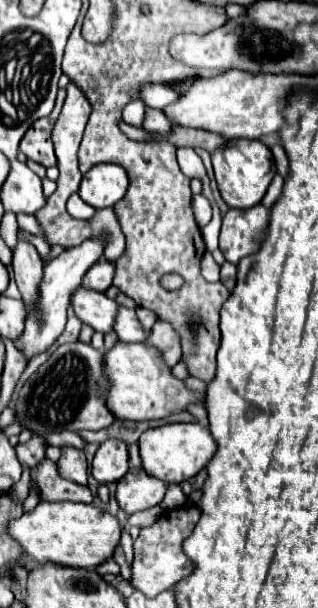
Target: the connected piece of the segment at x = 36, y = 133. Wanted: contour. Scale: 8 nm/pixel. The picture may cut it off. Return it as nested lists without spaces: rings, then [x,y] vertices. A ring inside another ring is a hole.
[[[59,89],[53,113],[49,117],[43,117],[41,121],[35,121],[29,127],[29,131],[23,135],[21,145],[19,145],[19,149],[27,155],[27,159],[33,159],[33,161],[41,163],[43,167],[57,165],[57,157],[53,151],[53,141],[51,141],[51,131],[57,123],[63,101],[65,101],[65,89]]]

